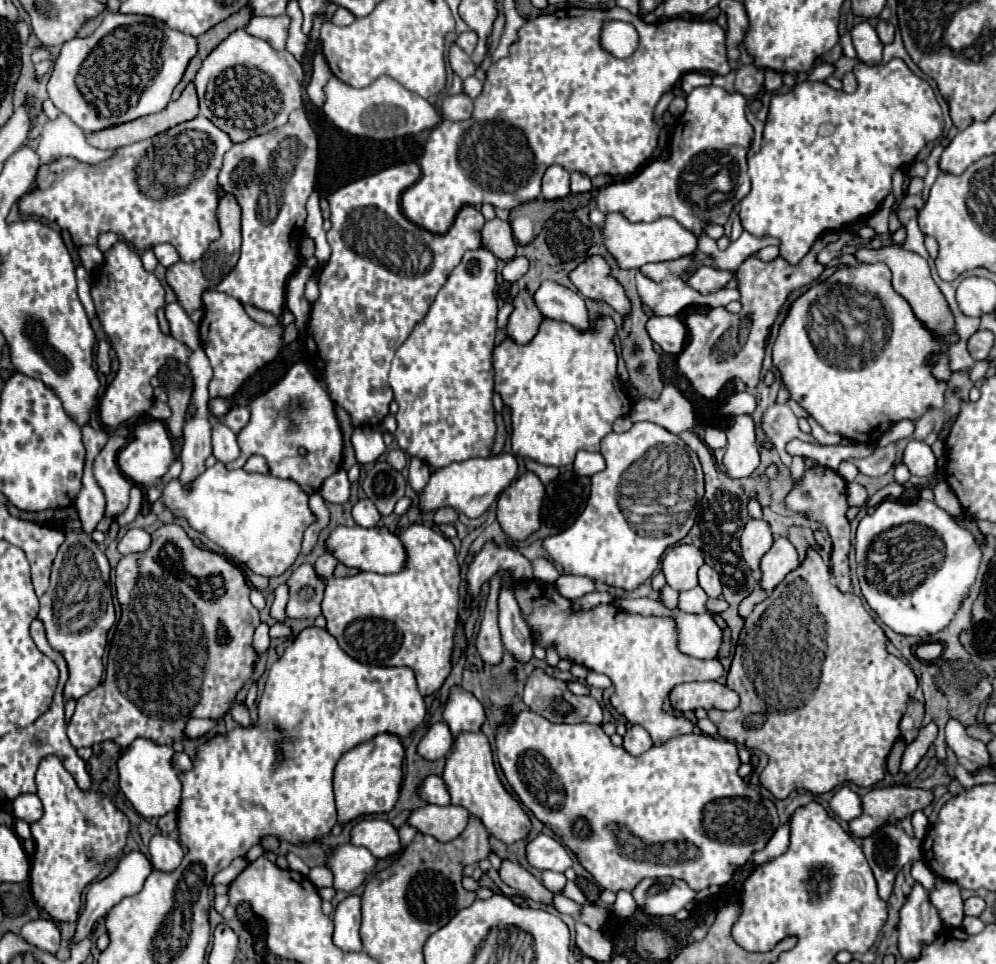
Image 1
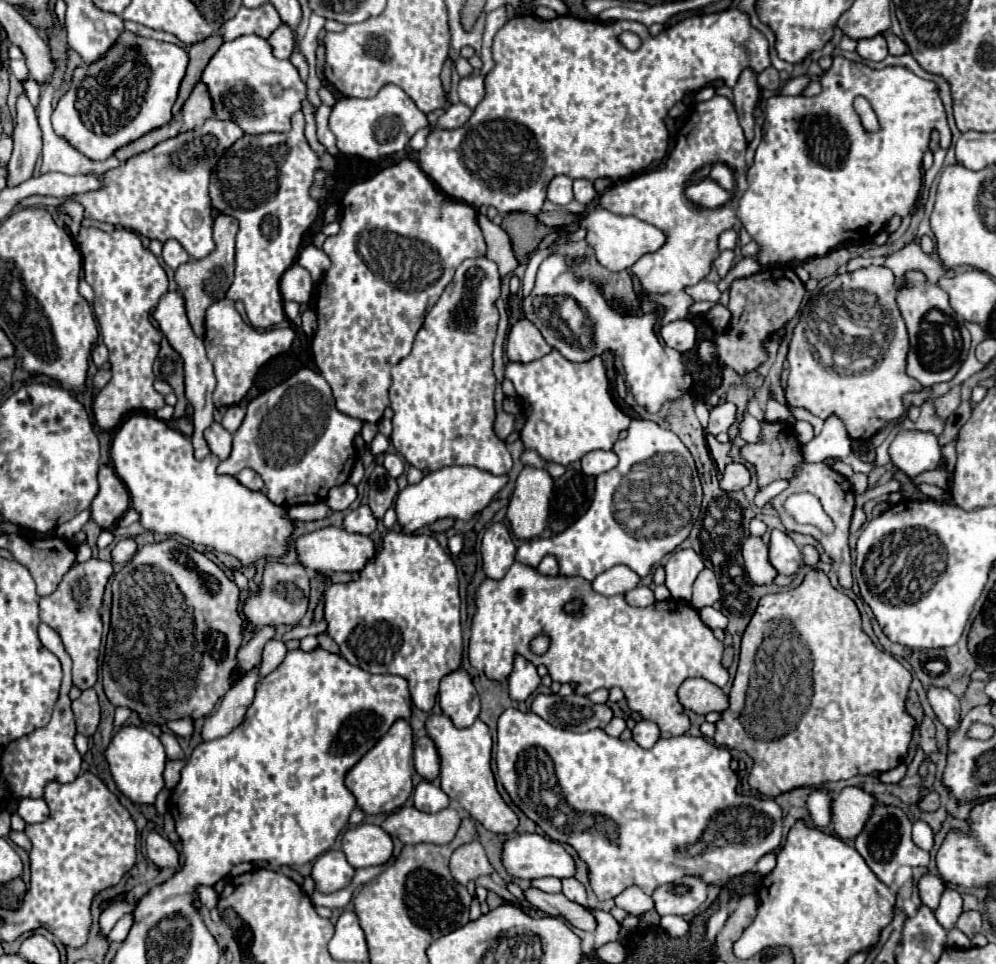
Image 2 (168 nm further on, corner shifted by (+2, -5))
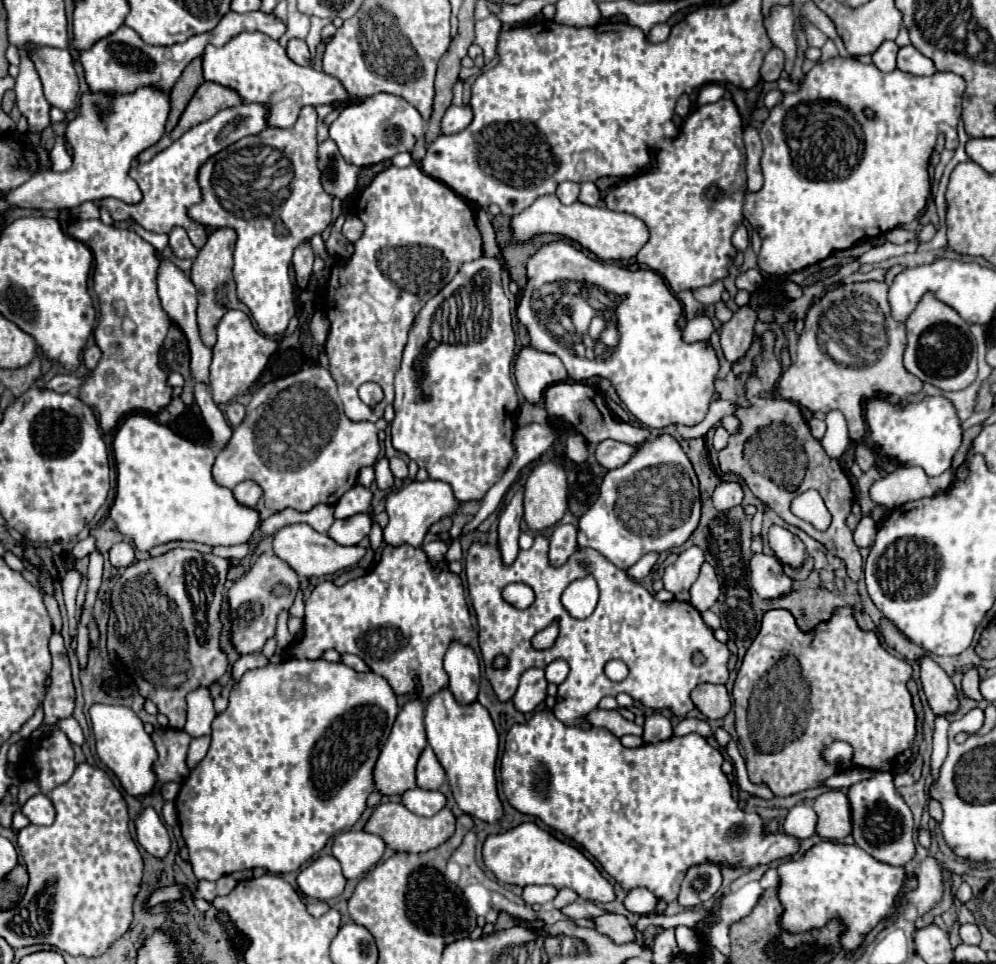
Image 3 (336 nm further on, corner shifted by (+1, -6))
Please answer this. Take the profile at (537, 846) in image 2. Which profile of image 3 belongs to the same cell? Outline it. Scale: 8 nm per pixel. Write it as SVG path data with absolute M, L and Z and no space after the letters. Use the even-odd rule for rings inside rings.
M534 822L520 824L504 834L488 836L484 842L484 864L504 884L530 886L530 884L552 884L556 888L572 888L586 900L610 902L614 900L612 884L602 878L596 866L574 846L560 842L550 832L538 828Z

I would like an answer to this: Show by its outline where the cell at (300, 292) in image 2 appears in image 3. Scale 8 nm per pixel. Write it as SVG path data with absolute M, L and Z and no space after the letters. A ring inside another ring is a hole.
M302 242L296 250L294 250L294 272L296 272L296 286L298 288L306 288L308 280L310 280L310 274L312 274L312 264L314 264L314 252L306 242Z

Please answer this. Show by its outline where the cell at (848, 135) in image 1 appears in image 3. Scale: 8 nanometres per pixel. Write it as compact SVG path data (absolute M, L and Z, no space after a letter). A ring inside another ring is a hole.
M842 56L830 58L826 62L818 62L800 82L800 90L794 94L784 94L784 100L770 110L770 116L764 120L764 124L760 128L760 138L764 144L764 154L762 154L762 162L760 162L762 174L764 174L764 186L758 192L746 192L746 198L744 198L744 218L762 238L762 248L758 252L760 270L766 274L798 272L806 266L812 266L812 264L828 258L830 252L850 248L854 242L858 242L862 238L874 238L874 236L890 232L896 226L910 224L924 210L926 200L930 196L928 160L934 150L938 132L946 134L950 150L954 150L958 146L956 124L960 118L960 110L962 110L962 94L964 94L964 80L950 72L936 72L932 76L914 76L914 74L908 74L902 70L892 70L892 72L884 74L878 68L874 68L874 64L862 64L856 58L842 58ZM864 108L872 108L876 118L866 120L862 114Z

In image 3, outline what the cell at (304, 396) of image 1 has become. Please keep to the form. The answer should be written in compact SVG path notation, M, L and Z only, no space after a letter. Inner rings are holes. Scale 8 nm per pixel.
M306 366L296 374L272 381L272 388L262 386L246 408L244 422L234 430L228 446L216 456L212 476L220 486L234 488L238 482L250 478L264 490L266 508L272 512L294 508L308 512L316 504L334 506L340 496L356 484L358 472L364 466L372 466L380 452L378 430L372 422L352 422L342 410L342 402L336 394L336 384L324 366Z

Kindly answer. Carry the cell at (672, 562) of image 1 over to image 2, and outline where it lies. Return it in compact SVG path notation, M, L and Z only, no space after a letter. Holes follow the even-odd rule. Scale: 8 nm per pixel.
M679 549L671 553L671 557L665 563L667 579L665 585L671 591L671 597L677 601L689 601L691 599L691 585L695 577L703 571L703 561L693 549Z

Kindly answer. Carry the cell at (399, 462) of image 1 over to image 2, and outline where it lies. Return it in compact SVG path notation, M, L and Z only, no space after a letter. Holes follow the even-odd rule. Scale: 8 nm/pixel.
M387 453L387 455L385 455L385 461L383 461L383 467L385 467L385 469L389 471L389 475L395 477L395 479L405 471L403 459L401 459L401 455L397 455L397 453Z

